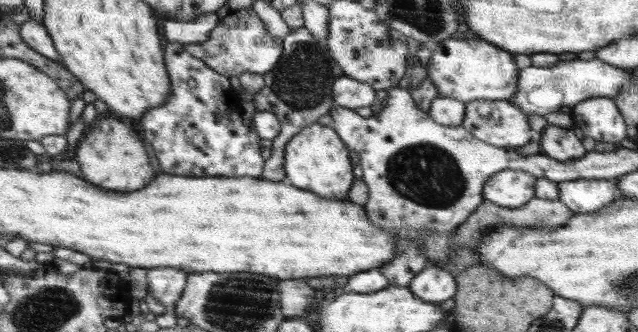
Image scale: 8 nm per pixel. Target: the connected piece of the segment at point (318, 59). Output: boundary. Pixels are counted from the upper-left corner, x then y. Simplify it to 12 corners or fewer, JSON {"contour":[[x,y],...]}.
{"contour":[[306,28],[283,38],[282,54],[254,94],[273,112],[262,176],[286,182],[292,136],[333,111],[343,75],[324,41]]}

